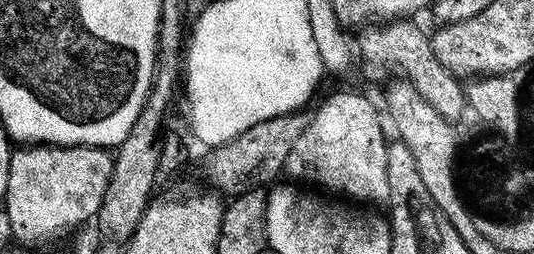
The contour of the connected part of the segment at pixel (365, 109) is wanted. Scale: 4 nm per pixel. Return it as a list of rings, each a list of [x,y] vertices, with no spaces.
[[[338,93],[330,97],[318,110],[313,110],[308,127],[296,147],[288,154],[285,176],[295,177],[298,181],[307,181],[310,185],[323,185],[330,193],[343,193],[346,197],[355,197],[358,201],[386,201],[388,195],[388,159],[386,147],[388,137],[382,134],[382,125],[378,122],[378,113],[366,97],[358,93]]]

